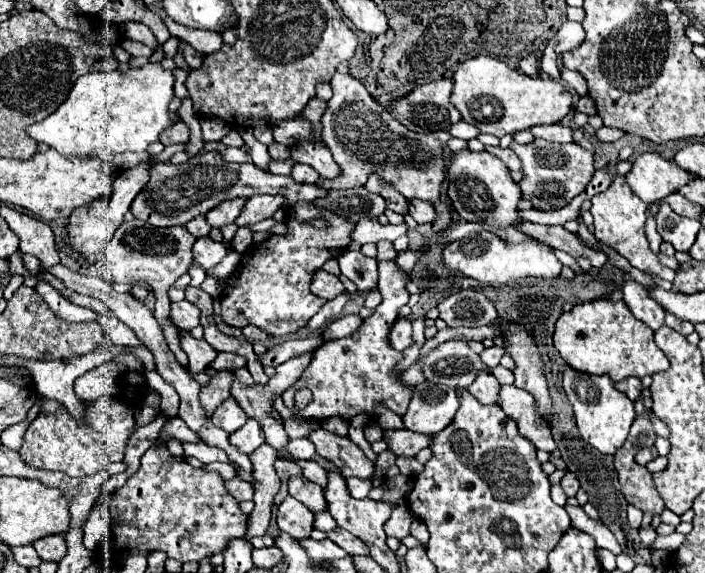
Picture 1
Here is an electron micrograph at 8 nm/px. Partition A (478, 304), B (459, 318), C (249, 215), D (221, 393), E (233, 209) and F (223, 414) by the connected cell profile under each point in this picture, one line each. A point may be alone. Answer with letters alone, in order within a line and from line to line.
A B
C
D
E
F

